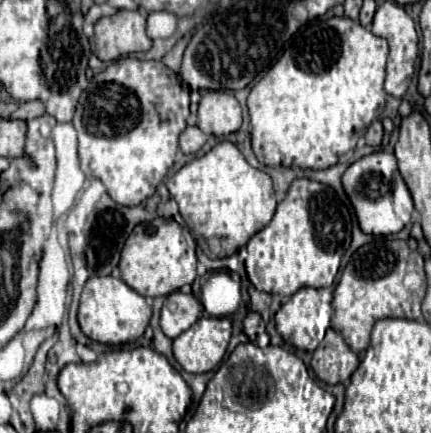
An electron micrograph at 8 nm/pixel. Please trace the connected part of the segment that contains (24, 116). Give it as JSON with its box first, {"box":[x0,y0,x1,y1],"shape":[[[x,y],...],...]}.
{"box":[9,103,43,121],"shape":[[[21,103],[21,105],[9,115],[9,119],[27,121],[27,119],[33,119],[33,117],[39,117],[39,115],[43,115],[41,103]]]}

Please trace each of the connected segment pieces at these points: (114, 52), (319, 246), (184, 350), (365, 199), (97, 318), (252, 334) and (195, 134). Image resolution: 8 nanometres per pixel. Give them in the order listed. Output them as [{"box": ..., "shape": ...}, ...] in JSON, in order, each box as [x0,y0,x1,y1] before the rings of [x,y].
[{"box":[95,11,151,61],"shape":[[[117,11],[95,23],[95,55],[101,61],[113,61],[127,53],[151,49],[151,39],[145,33],[145,13]]]},{"box":[245,179,351,297],"shape":[[[295,179],[287,191],[287,197],[277,205],[271,223],[247,243],[249,257],[245,259],[245,270],[255,289],[265,293],[277,293],[281,297],[291,297],[301,287],[331,287],[339,271],[341,257],[349,245],[351,215],[349,209],[337,197],[337,193],[325,183],[317,183],[311,179]]]},{"box":[173,317,231,373],"shape":[[[201,317],[173,341],[173,353],[187,373],[207,373],[221,363],[229,339],[231,321],[227,317]]]},{"box":[343,151,413,235],"shape":[[[375,151],[349,165],[349,169],[343,175],[343,187],[355,207],[359,227],[363,233],[391,235],[391,233],[399,233],[411,221],[413,199],[405,181],[399,175],[397,159],[393,153]]]},{"box":[79,275,151,345],"shape":[[[95,275],[85,283],[81,293],[81,303],[79,303],[79,325],[81,331],[93,341],[111,343],[111,345],[135,341],[147,329],[149,319],[151,319],[151,305],[123,279],[115,279],[111,275],[107,277]]]},{"box":[243,312,266,341],"shape":[[[250,312],[243,321],[243,330],[250,341],[254,341],[258,334],[265,332],[266,324],[256,312]]]},{"box":[179,127,205,155],"shape":[[[187,127],[179,137],[179,147],[185,155],[197,153],[205,145],[205,133],[199,127]]]}]

